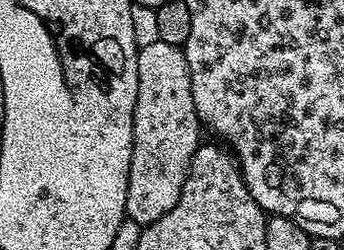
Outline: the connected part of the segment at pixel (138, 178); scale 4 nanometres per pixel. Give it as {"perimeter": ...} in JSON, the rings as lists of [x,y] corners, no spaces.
{"perimeter":[[[157,41],[138,49],[137,71],[139,92],[133,113],[133,151],[125,212],[128,221],[144,228],[175,208],[191,160],[202,141],[203,127],[195,112],[195,96],[191,96],[191,76],[182,47]]]}

